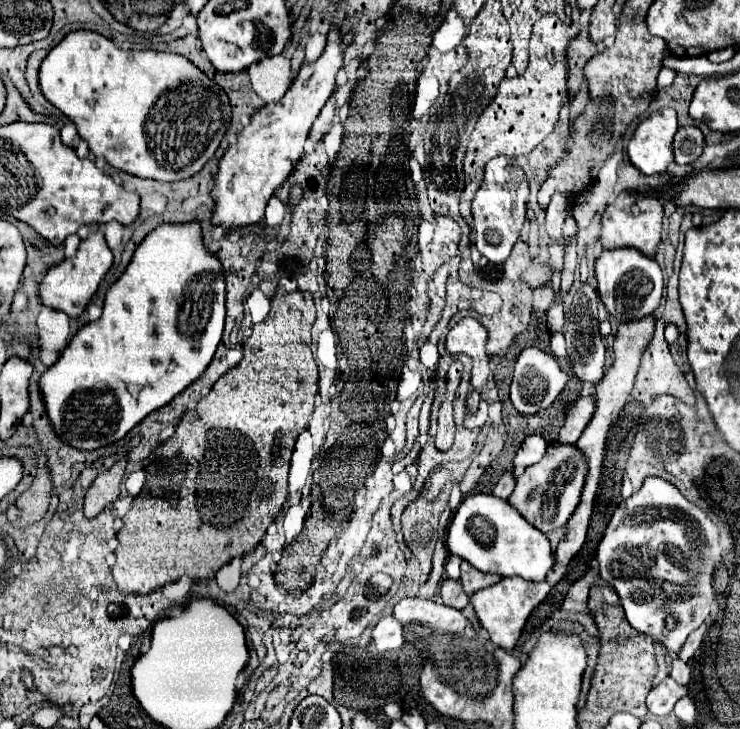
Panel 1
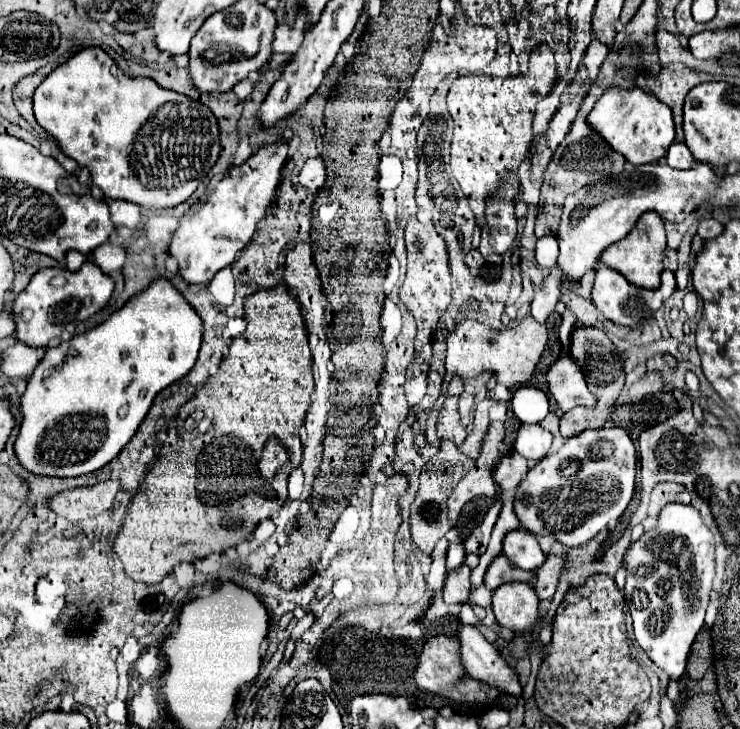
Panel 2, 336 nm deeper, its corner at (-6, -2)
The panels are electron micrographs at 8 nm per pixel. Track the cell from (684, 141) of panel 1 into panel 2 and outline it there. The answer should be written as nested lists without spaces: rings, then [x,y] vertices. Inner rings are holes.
[[[674,142],[674,144],[668,148],[666,162],[668,162],[668,166],[672,166],[672,168],[686,170],[686,168],[692,168],[694,156],[690,154],[688,146],[684,146],[684,142]]]

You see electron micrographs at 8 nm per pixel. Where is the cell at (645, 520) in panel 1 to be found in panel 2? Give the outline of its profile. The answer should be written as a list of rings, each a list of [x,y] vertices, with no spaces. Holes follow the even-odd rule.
[[[672,502],[660,510],[658,524],[644,532],[624,552],[626,578],[652,578],[652,588],[656,584],[654,590],[660,586],[658,578],[666,578],[668,588],[672,588],[666,598],[664,614],[660,614],[658,654],[646,652],[650,660],[670,676],[670,680],[678,680],[684,674],[690,648],[704,626],[704,614],[708,608],[708,596],[712,592],[716,568],[714,548],[714,536],[704,524],[700,512],[688,504]]]

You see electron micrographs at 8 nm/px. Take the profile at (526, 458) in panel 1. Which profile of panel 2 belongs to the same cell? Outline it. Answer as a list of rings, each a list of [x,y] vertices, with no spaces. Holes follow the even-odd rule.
[[[522,424],[516,438],[516,452],[530,462],[542,460],[552,448],[552,434],[540,424]]]

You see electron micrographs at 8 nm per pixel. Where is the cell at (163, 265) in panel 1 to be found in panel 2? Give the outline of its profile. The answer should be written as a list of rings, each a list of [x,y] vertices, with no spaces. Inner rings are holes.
[[[158,276],[146,290],[132,296],[100,326],[48,348],[42,362],[28,378],[28,388],[20,400],[24,420],[14,446],[20,464],[34,474],[68,478],[94,472],[114,460],[136,434],[156,394],[182,380],[192,370],[202,346],[202,334],[202,318],[194,306],[184,300],[168,278]],[[70,348],[74,348],[78,356],[68,362],[60,362]]]

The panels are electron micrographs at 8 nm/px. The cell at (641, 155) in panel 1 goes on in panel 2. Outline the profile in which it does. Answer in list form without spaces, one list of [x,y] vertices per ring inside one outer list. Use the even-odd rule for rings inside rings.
[[[640,88],[632,90],[608,90],[594,106],[588,118],[590,126],[604,136],[604,140],[628,162],[634,166],[652,164],[666,156],[670,144],[674,142],[676,130],[672,120],[672,110],[664,102],[656,100],[652,94],[642,92]]]

